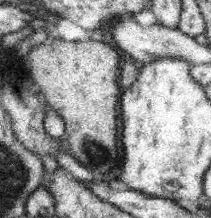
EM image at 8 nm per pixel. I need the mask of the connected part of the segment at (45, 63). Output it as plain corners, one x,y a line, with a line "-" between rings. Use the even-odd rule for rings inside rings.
53,39
47,45
37,45
28,52
24,63
35,85
48,103
59,111
66,123
66,143
69,151
91,171
103,175
122,163
119,141
119,73
122,59
118,49
102,41
67,42

